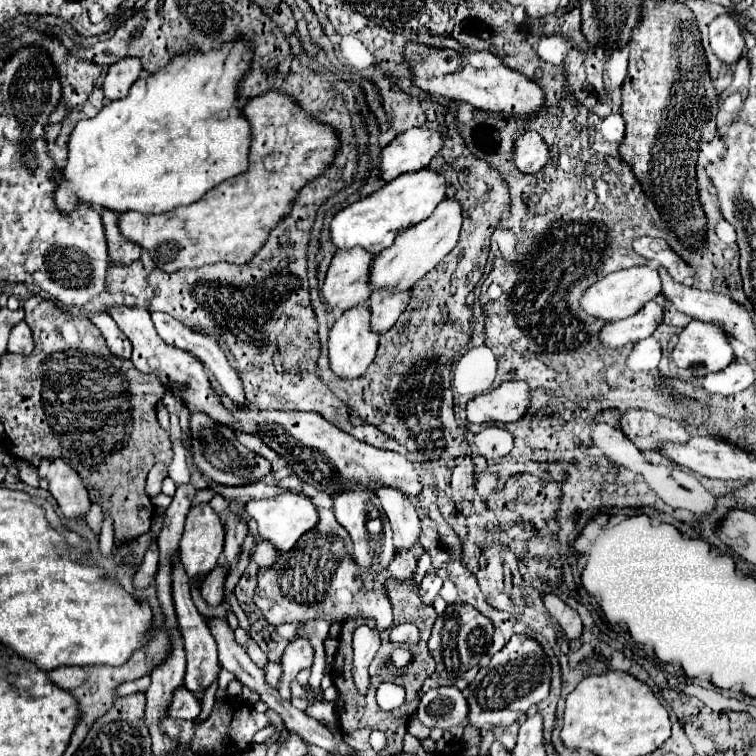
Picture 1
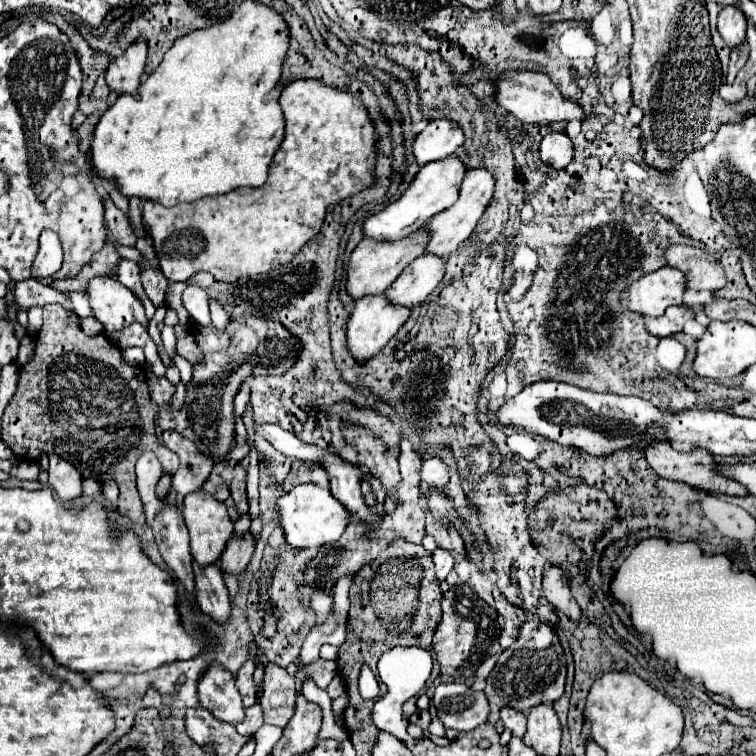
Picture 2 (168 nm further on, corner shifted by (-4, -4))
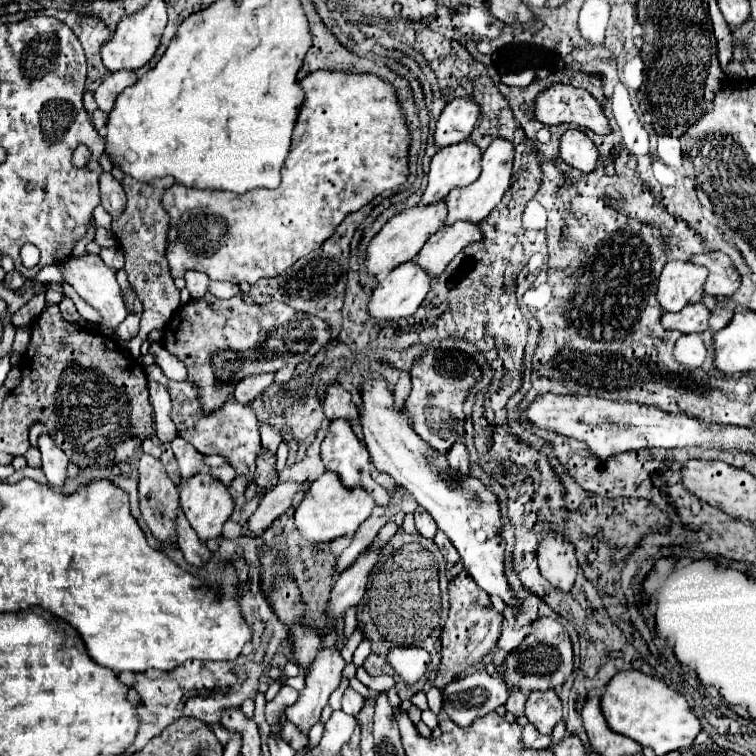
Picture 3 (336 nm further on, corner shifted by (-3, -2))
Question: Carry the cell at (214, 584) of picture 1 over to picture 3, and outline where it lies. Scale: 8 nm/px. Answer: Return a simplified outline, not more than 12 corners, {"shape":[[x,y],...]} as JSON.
{"shape":[[280,482],[246,522],[248,536],[262,534],[296,504],[296,484]]}

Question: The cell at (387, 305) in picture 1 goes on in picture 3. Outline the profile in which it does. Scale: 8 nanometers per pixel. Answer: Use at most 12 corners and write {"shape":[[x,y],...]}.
{"shape":[[456,222],[424,244],[416,264],[438,278],[450,260],[480,240],[478,224]]}

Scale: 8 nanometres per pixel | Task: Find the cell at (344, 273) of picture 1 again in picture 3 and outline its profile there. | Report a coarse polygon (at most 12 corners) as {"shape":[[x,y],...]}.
{"shape":[[446,204],[390,218],[366,248],[380,276],[420,252],[444,226]]}

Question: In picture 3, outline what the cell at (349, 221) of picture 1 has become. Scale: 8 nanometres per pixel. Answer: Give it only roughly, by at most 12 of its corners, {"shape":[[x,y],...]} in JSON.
{"shape":[[464,140],[440,148],[430,162],[420,204],[480,176],[482,152]]}

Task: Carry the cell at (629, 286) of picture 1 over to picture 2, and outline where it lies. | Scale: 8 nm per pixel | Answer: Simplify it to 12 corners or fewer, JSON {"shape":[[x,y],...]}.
{"shape":[[663,266],[621,294],[625,308],[661,316],[683,304],[685,274]]}

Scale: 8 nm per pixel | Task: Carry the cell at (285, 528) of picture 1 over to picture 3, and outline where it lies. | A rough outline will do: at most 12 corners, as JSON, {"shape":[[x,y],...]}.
{"shape":[[324,472],[296,508],[296,530],[328,542],[372,514],[362,488]]}

